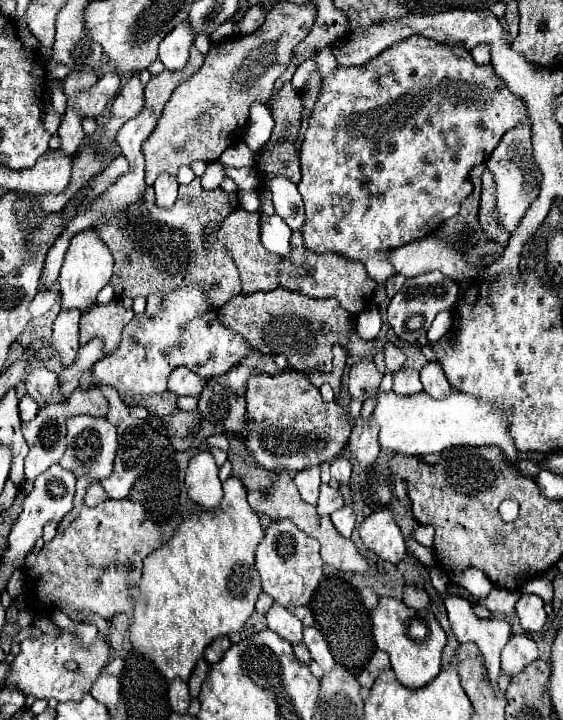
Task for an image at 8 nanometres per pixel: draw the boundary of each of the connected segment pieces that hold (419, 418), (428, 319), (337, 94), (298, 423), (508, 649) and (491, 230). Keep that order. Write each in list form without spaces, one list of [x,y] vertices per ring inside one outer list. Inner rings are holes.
[[[379,392],[373,410],[373,422],[379,426],[379,446],[383,452],[397,452],[405,456],[425,456],[441,452],[451,446],[499,446],[511,462],[517,462],[519,452],[507,434],[507,418],[477,398],[469,398],[463,392],[451,392],[443,400],[435,400],[425,392],[399,396],[391,392]]]
[[[425,272],[419,276],[407,278],[405,284],[401,286],[401,290],[391,298],[391,302],[387,306],[387,322],[391,324],[391,328],[403,342],[413,344],[419,340],[419,336],[427,334],[437,312],[451,310],[451,306],[457,300],[459,300],[459,288],[451,278],[447,278],[439,272]]]
[[[415,34],[401,42],[391,44],[387,50],[383,50],[383,54],[379,54],[377,58],[367,62],[367,66],[337,68],[337,72],[327,76],[321,84],[321,92],[319,92],[315,108],[309,116],[309,126],[303,136],[303,144],[301,144],[301,174],[303,176],[299,182],[299,192],[305,202],[305,224],[301,228],[305,246],[319,254],[325,250],[335,250],[337,254],[343,254],[347,258],[361,260],[361,262],[365,262],[365,268],[371,274],[371,278],[375,278],[375,282],[379,282],[379,284],[385,284],[385,280],[395,274],[395,270],[387,262],[387,256],[385,256],[387,250],[399,248],[405,242],[413,242],[423,236],[429,236],[441,222],[451,218],[459,210],[461,200],[471,192],[469,170],[477,164],[487,162],[487,158],[499,144],[501,136],[507,130],[511,130],[523,122],[529,122],[529,112],[527,112],[525,102],[521,98],[517,98],[505,86],[503,78],[499,78],[495,74],[491,64],[485,64],[485,66],[475,64],[471,52],[463,46],[449,46],[449,44],[437,42],[433,38]]]
[[[283,370],[275,376],[251,376],[245,398],[249,430],[245,446],[255,462],[267,470],[307,470],[339,456],[349,440],[349,416],[335,400],[325,402],[305,372]]]
[[[513,634],[501,652],[501,668],[513,676],[537,658],[539,654],[535,640],[531,640],[527,634]]]
[[[485,170],[483,176],[481,176],[481,182],[483,182],[483,190],[481,190],[481,206],[479,206],[479,224],[489,238],[495,238],[499,242],[509,242],[509,234],[499,226],[499,222],[495,218],[493,174],[489,170]]]

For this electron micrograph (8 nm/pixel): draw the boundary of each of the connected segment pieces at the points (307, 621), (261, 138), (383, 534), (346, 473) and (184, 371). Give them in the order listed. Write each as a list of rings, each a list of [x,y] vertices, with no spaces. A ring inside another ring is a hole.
[[[293,606],[291,612],[303,622],[303,626],[313,626],[313,614],[307,606]]]
[[[253,102],[245,138],[243,138],[245,144],[249,146],[249,150],[253,150],[253,152],[261,150],[267,144],[271,130],[273,130],[273,116],[271,116],[269,106],[265,102]]]
[[[375,510],[371,516],[367,516],[359,534],[363,544],[383,560],[399,564],[407,556],[403,534],[391,510]]]
[[[339,456],[331,462],[331,478],[335,478],[339,484],[347,482],[351,476],[351,460],[347,456]]]
[[[177,366],[169,376],[169,390],[177,396],[199,396],[203,390],[203,378],[199,378],[187,366]]]

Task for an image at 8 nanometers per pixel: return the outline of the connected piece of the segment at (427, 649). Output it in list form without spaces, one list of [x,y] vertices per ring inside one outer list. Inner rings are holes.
[[[381,598],[379,606],[371,612],[373,622],[373,636],[379,650],[387,652],[391,658],[391,670],[395,672],[397,680],[407,688],[423,688],[427,686],[441,670],[441,650],[445,646],[445,632],[441,624],[437,622],[435,614],[431,610],[415,610],[405,606],[401,600],[395,598]],[[421,618],[421,622],[427,628],[425,640],[411,640],[409,626],[413,620]]]

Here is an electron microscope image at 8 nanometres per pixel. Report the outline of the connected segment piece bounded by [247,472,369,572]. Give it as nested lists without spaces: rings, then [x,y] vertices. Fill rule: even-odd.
[[[281,472],[279,474],[279,482],[275,484],[275,490],[269,490],[269,494],[263,494],[263,492],[257,492],[257,490],[249,490],[247,492],[247,500],[249,500],[249,506],[255,510],[255,512],[263,512],[267,514],[271,520],[281,520],[281,518],[287,518],[291,520],[293,524],[297,524],[307,536],[319,540],[321,544],[321,558],[325,564],[333,566],[333,568],[339,568],[339,570],[349,570],[349,572],[367,572],[369,570],[369,564],[367,560],[357,552],[355,544],[349,540],[349,538],[343,538],[337,528],[333,526],[331,518],[325,516],[321,518],[315,510],[313,504],[307,504],[299,498],[299,492],[295,490],[295,484],[291,480],[291,476],[287,472]]]

